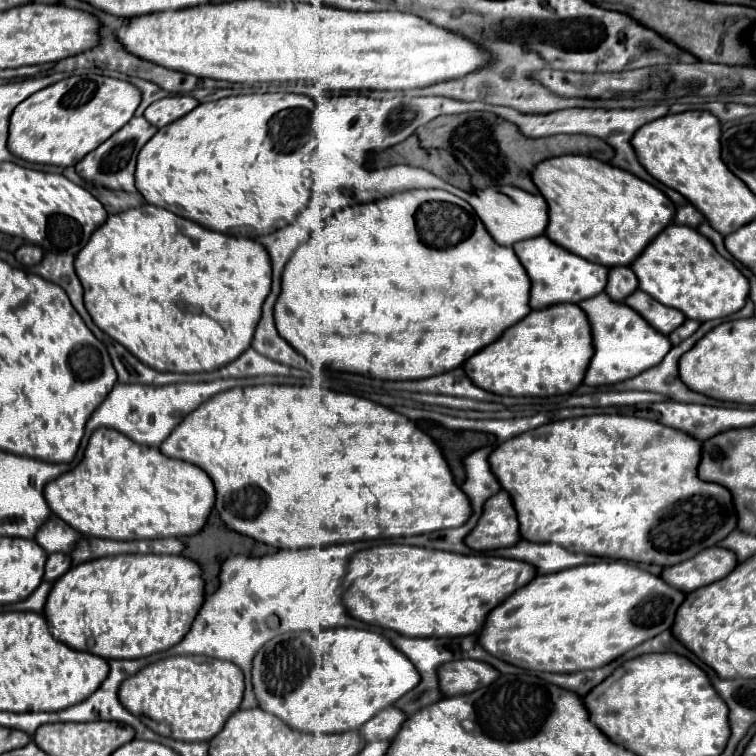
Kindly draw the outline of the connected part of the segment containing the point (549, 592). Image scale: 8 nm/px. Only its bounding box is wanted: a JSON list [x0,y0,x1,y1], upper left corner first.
[479,559,683,673]

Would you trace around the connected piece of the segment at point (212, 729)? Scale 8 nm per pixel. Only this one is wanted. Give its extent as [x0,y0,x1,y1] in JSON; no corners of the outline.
[119,657,245,741]

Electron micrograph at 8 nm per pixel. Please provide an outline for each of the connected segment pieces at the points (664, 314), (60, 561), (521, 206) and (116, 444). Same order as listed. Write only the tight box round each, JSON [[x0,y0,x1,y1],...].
[[625,289,685,335],[43,553,73,583],[469,185,547,245],[45,429,215,541]]

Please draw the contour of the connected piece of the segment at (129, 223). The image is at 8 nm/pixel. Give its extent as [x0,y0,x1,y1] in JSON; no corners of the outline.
[75,203,271,373]

